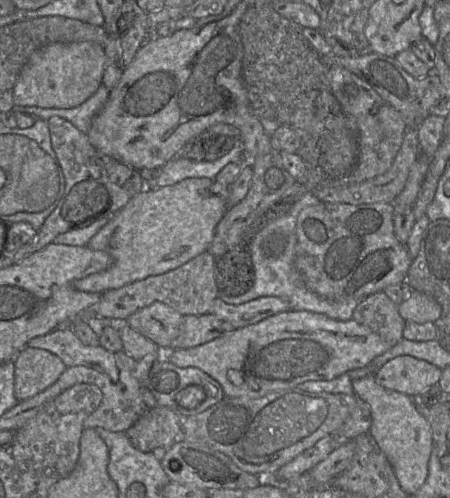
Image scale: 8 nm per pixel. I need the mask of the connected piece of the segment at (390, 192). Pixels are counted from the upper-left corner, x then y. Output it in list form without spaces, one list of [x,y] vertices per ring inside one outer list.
[[[409,128],[404,135],[401,148],[390,169],[382,175],[349,187],[316,187],[312,192],[321,202],[346,203],[351,205],[393,203],[405,187],[410,169],[420,155],[417,128]]]

